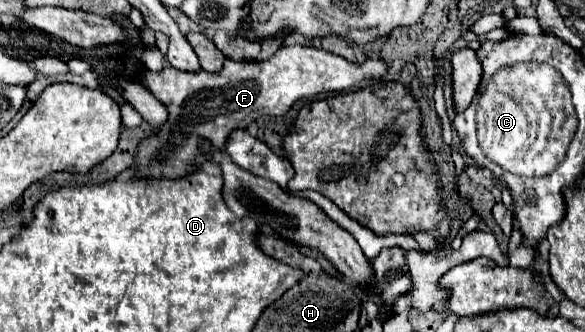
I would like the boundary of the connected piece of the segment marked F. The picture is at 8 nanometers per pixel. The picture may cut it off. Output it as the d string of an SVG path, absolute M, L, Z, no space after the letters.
M285 45L267 61L257 63L225 59L219 73L209 73L203 69L189 73L171 65L159 73L145 71L139 83L167 105L169 121L161 131L157 131L157 135L141 143L137 163L133 165L133 175L159 179L193 173L191 161L199 157L199 139L205 137L213 147L221 149L233 129L245 129L259 115L283 115L301 97L311 97L325 91L341 93L357 87L363 81L379 79L387 71L389 65L381 55L367 57L363 63L351 63L337 53L311 45Z

